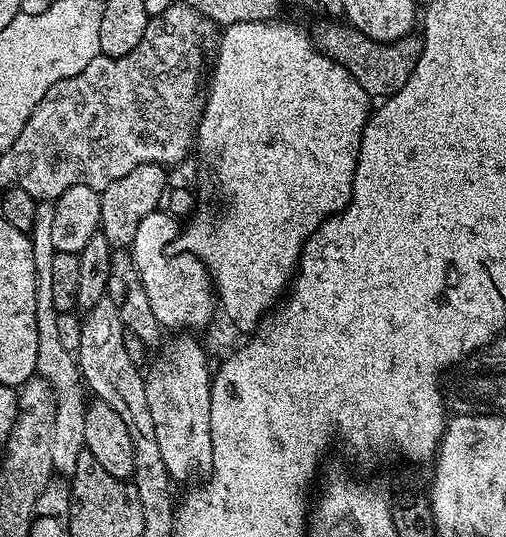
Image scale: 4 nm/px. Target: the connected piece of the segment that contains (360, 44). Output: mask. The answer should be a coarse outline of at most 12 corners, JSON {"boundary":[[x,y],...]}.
{"boundary":[[323,20],[319,51],[341,64],[368,99],[405,88],[423,51],[419,36],[375,42]]}

